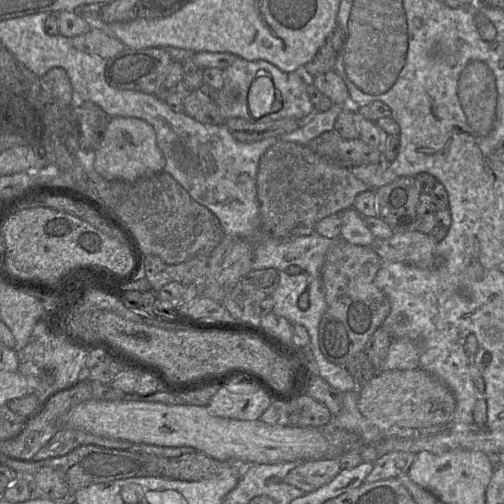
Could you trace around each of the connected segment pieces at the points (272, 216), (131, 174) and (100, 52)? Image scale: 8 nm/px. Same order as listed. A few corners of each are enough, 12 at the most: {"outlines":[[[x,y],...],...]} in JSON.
{"outlines":[[[307,145],[262,155],[262,227],[310,235],[369,186]],[[112,117],[92,151],[95,171],[136,181],[164,171],[153,127]],[[96,26],[73,37],[77,50],[105,59],[126,47]]]}

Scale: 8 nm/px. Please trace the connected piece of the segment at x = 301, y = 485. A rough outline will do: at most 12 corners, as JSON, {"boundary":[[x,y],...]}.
{"boundary":[[338,459],[305,460],[285,482],[309,493],[332,481]]}

